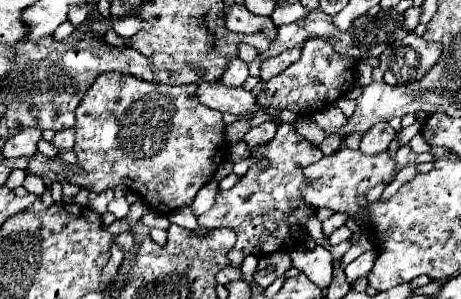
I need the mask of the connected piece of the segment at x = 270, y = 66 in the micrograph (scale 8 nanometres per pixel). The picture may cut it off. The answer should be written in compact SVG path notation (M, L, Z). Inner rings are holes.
M298 47L286 49L282 55L262 61L262 67L260 67L260 79L272 79L272 77L280 75L286 67L290 67L294 61L300 59L300 51L302 51L302 49L298 49Z

